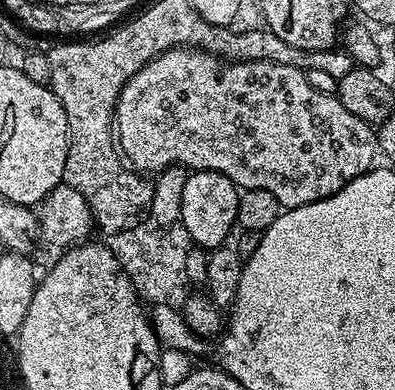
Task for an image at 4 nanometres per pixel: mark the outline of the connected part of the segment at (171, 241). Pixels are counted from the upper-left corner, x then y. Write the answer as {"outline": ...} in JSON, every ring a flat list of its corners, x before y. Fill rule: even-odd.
{"outline":[[177,223,168,230,160,231,160,247,152,247,152,253,146,253,148,243,134,243,134,235,122,237,115,233,115,236,116,241,108,241,108,244,139,296,154,305,160,303,179,306,186,297,186,291,182,289,186,285,184,264,186,253,192,245,187,229]]}

